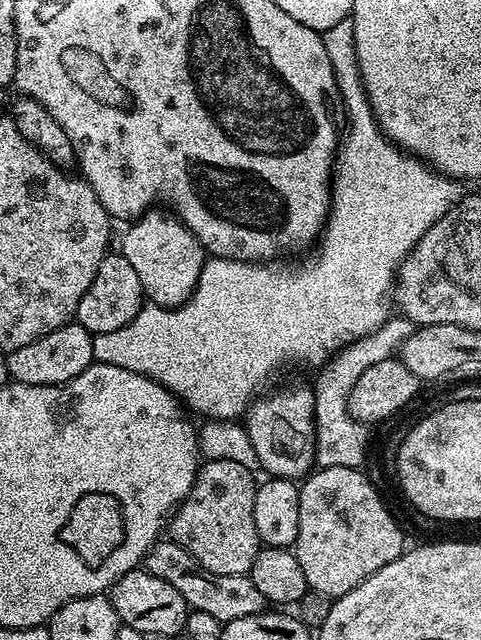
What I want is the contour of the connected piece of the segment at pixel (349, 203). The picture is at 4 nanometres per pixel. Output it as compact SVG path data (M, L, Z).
M352 20L343 23L335 23L324 33L325 46L327 47L327 59L331 59L331 67L335 71L337 80L337 92L340 104L349 112L349 130L344 130L339 141L339 148L333 166L333 176L331 178L331 204L329 206L329 217L325 220L324 230L316 246L317 254L309 257L306 261L297 261L294 265L281 265L285 263L262 263L260 261L236 261L226 257L210 256L205 264L201 266L201 274L197 280L195 291L189 296L188 301L184 301L177 309L165 309L162 305L152 303L146 304L131 319L127 327L119 327L119 331L110 333L99 333L93 338L93 359L94 362L103 365L114 365L130 369L136 373L141 373L145 377L151 378L155 383L159 383L169 393L172 393L182 405L188 407L194 414L202 413L202 418L215 421L237 421L253 404L255 398L262 392L261 389L269 381L269 376L276 371L280 365L289 365L292 361L306 361L312 367L320 366L329 360L330 356L342 349L345 345L357 341L361 337L371 335L389 320L391 316L391 298L395 288L395 274L401 267L401 262L406 255L413 250L413 246L423 236L428 229L435 224L439 218L446 213L452 205L457 204L463 196L463 185L460 181L429 168L424 161L414 157L400 149L385 136L385 132L377 125L371 111L371 103L365 94L365 88L361 82L361 72L357 66L357 56L355 55L355 35L353 34Z

